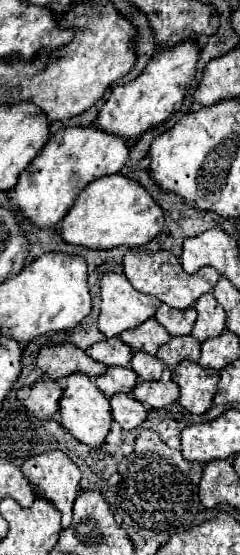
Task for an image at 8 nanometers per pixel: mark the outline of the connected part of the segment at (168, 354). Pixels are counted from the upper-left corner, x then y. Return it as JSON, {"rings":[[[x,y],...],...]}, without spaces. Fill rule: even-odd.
{"rings":[[[182,335],[180,339],[170,339],[168,343],[164,343],[164,347],[160,347],[158,357],[164,361],[164,365],[168,369],[174,369],[184,359],[198,361],[198,357],[200,357],[200,341],[192,339],[190,335]]]}

